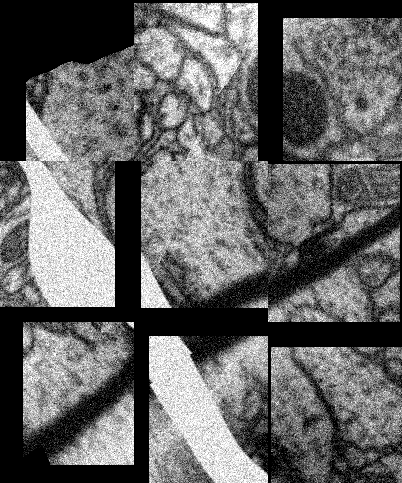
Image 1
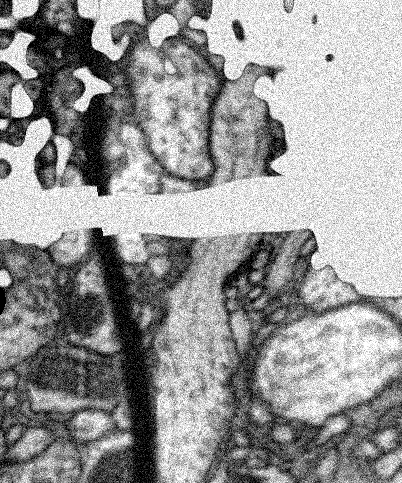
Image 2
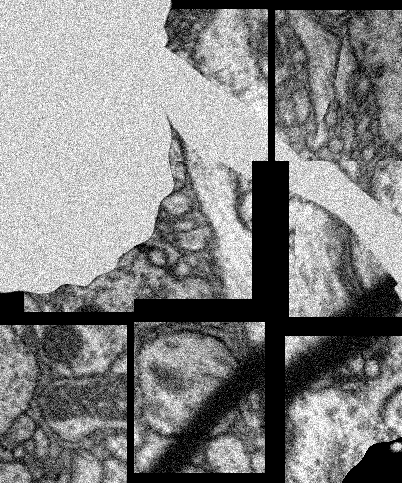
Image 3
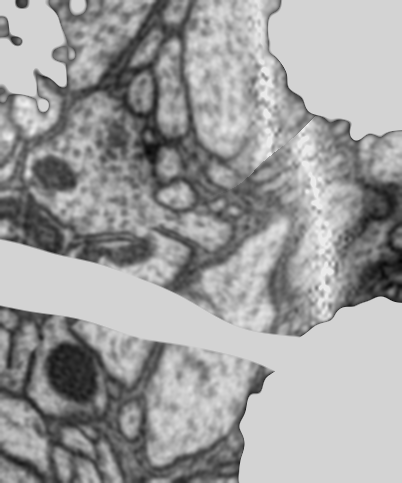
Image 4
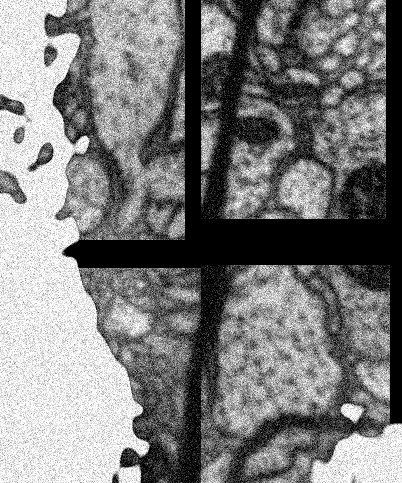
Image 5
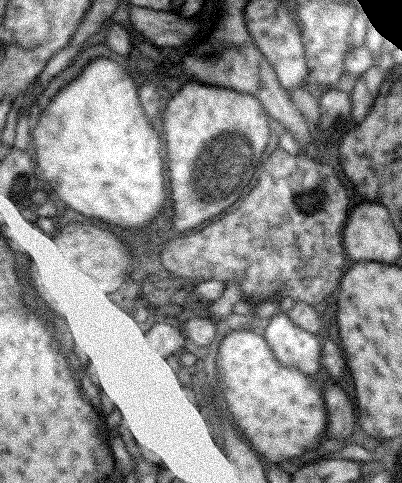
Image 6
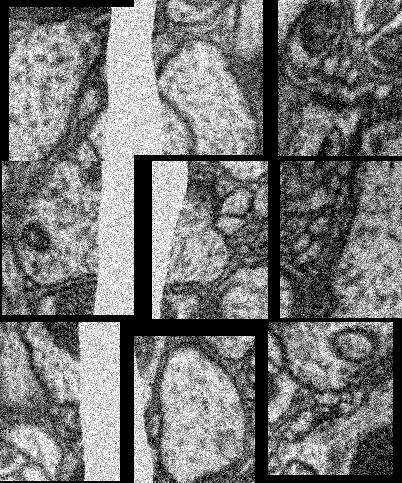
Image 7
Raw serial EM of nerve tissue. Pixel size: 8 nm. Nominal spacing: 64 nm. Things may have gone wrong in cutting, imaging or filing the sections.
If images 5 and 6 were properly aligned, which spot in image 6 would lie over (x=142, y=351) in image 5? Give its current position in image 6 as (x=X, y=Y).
(x=186, y=364)

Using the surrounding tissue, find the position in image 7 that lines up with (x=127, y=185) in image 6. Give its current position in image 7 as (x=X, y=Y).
(x=187, y=373)

